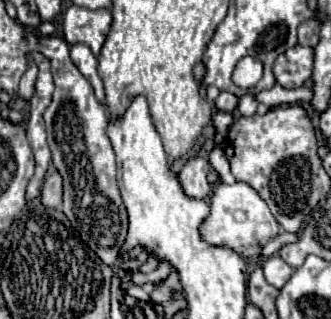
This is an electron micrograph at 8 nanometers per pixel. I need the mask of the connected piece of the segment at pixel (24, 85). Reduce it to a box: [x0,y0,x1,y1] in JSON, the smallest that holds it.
[18,56,38,100]

